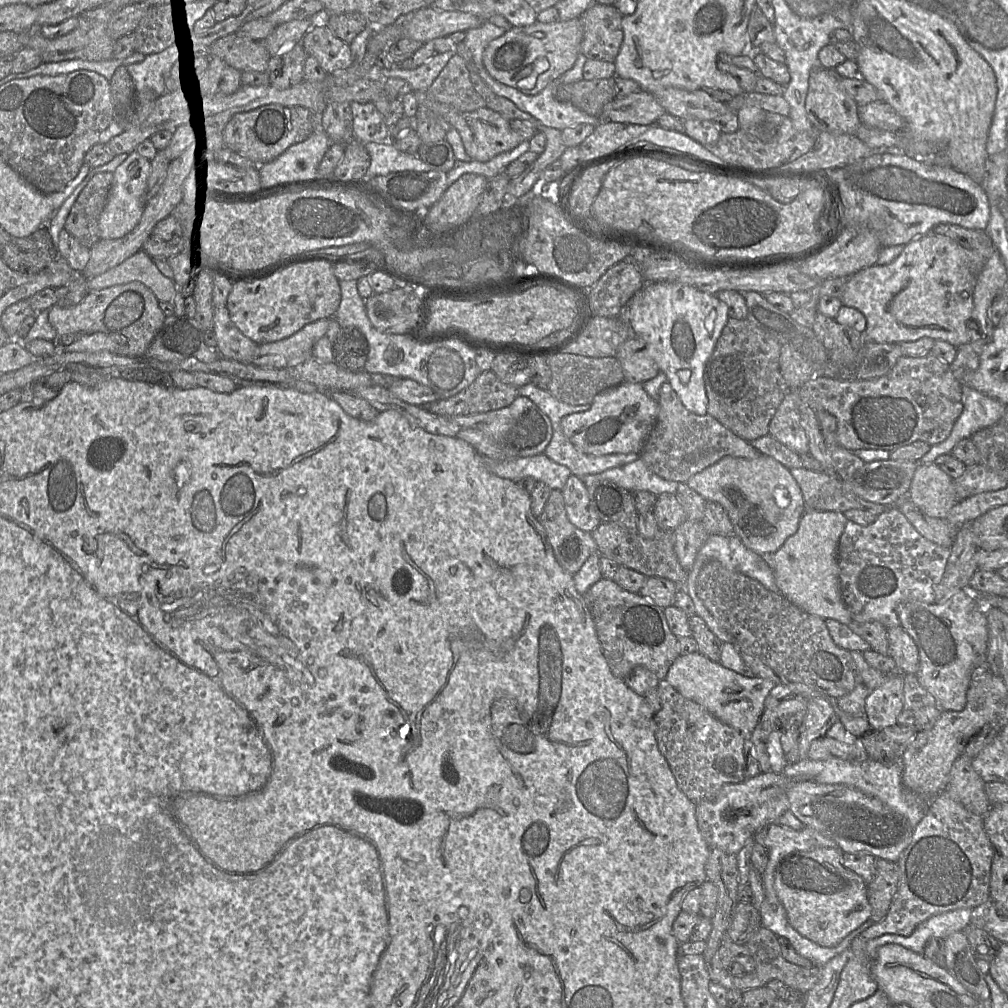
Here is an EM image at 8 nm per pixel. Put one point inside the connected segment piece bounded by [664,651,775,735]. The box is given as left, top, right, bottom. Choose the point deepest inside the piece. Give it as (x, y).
(738, 701)

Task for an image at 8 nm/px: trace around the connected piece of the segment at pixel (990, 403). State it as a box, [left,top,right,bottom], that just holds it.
[919,386,1006,466]

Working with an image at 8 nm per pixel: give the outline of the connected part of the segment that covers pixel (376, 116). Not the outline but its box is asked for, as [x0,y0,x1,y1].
[350,102,390,144]

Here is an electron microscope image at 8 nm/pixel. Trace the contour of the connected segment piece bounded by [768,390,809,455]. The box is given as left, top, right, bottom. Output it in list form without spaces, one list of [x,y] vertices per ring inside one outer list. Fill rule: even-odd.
[[[789,390],[769,424],[770,436],[799,455],[809,453],[809,439],[802,427],[796,395]]]

